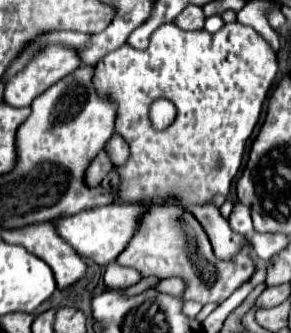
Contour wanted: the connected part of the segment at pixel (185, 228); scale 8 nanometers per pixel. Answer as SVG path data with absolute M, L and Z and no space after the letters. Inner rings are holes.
M150 204L142 214L132 240L120 252L116 262L138 270L142 276L180 276L188 286L184 298L200 304L222 304L254 274L254 262L248 250L242 250L240 256L236 256L232 262L218 260L196 216L192 216L192 212L188 212L180 204Z

